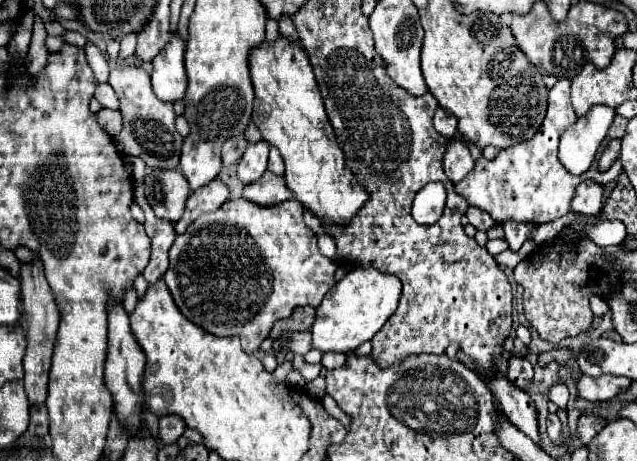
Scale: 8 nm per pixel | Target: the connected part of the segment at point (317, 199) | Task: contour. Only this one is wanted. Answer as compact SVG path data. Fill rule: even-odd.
M281 37L273 45L261 43L251 51L249 67L255 89L253 121L263 139L281 151L287 187L295 199L303 203L303 209L319 217L321 223L349 223L369 199L369 193L361 187L357 177L345 169L343 151L327 119L323 97L303 47L291 43L287 37Z

